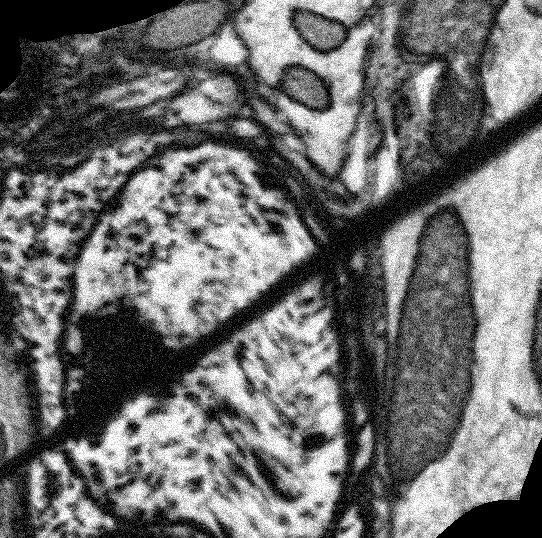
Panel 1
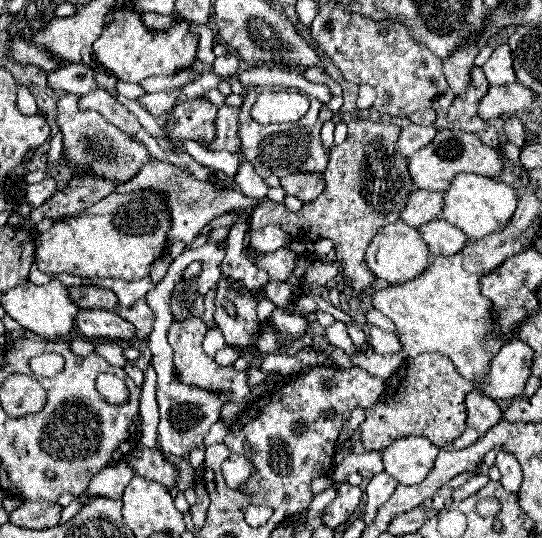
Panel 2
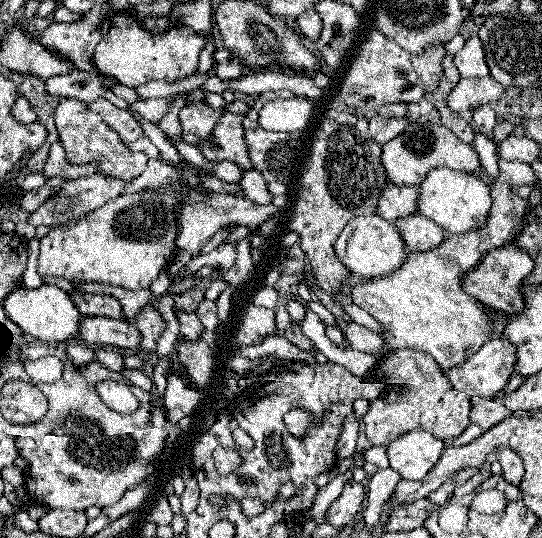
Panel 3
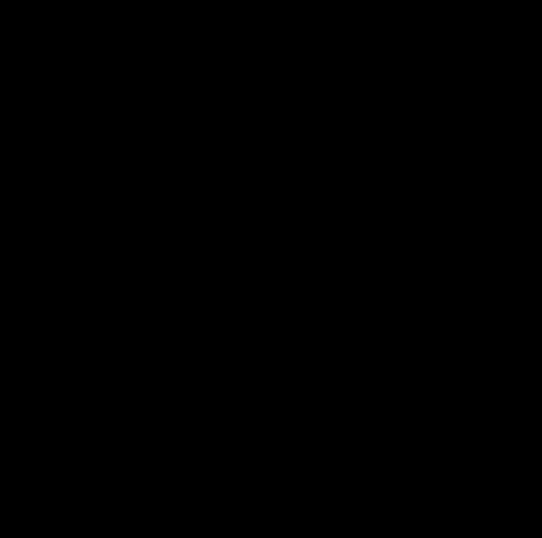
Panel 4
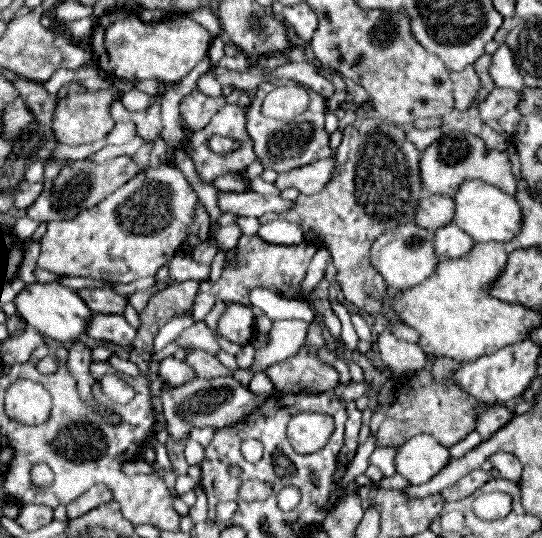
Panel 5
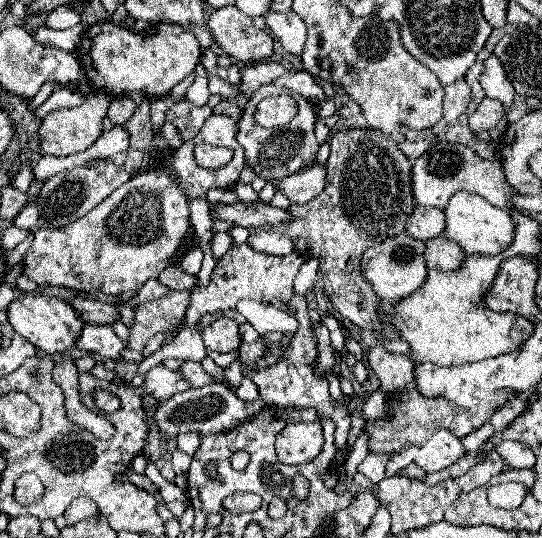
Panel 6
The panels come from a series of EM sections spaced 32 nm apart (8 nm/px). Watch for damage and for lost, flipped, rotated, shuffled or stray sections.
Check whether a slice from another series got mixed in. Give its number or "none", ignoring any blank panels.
1

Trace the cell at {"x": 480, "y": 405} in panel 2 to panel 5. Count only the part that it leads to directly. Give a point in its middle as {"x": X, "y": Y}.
{"x": 495, "y": 417}

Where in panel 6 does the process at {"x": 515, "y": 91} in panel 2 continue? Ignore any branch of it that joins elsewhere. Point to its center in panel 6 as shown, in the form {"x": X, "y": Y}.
{"x": 490, "y": 113}

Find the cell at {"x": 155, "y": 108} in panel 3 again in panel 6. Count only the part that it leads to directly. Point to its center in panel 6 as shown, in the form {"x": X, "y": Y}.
{"x": 122, "y": 109}

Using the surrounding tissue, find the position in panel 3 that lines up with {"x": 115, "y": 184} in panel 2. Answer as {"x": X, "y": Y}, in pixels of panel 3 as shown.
{"x": 116, "y": 190}

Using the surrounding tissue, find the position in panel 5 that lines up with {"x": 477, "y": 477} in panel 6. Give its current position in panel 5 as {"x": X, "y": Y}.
{"x": 465, "y": 487}

